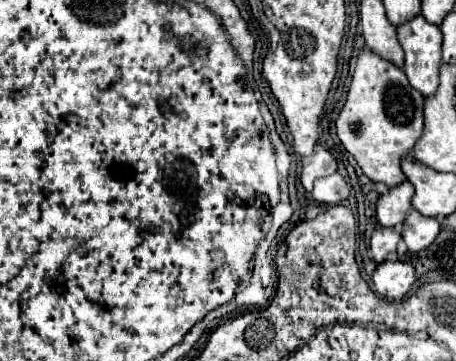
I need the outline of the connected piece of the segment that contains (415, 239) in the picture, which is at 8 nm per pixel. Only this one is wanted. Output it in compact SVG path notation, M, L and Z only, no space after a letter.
M410 210L410 214L402 224L402 238L410 252L420 252L436 240L438 230L440 230L440 224L436 218L428 218L416 210Z

